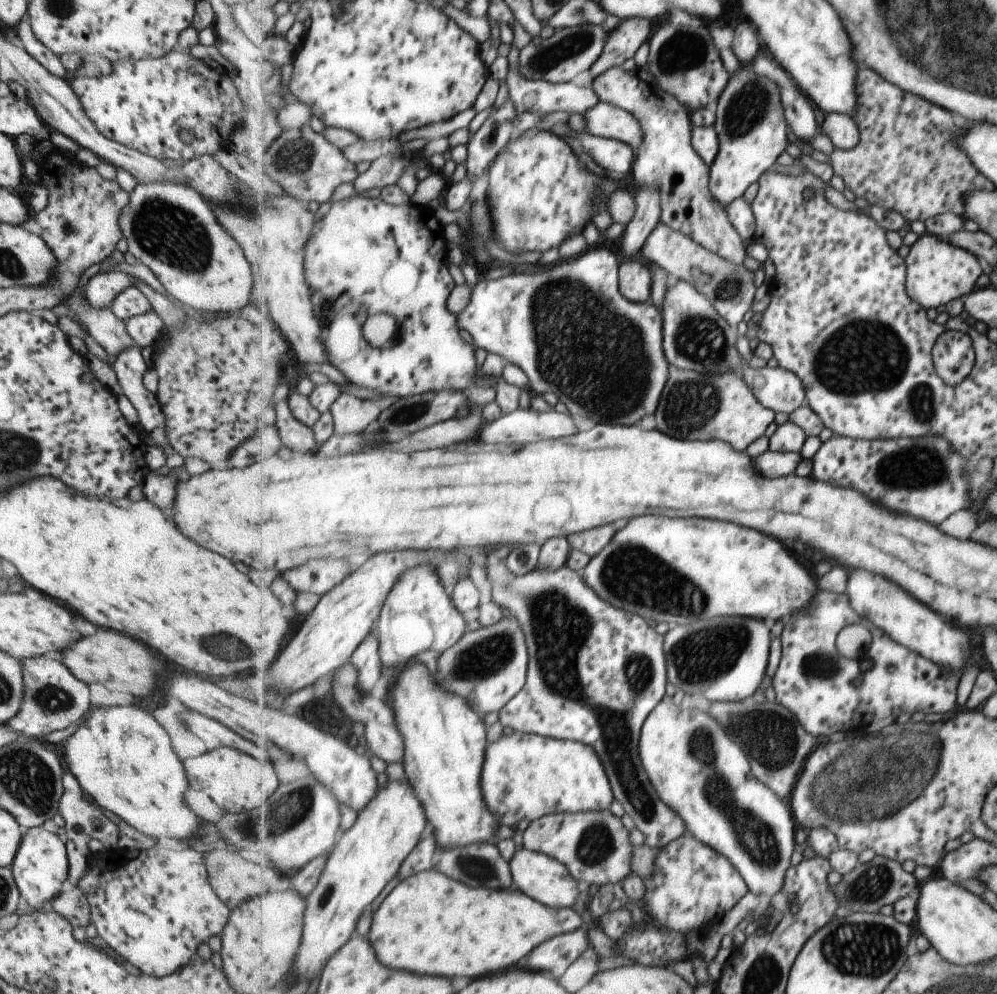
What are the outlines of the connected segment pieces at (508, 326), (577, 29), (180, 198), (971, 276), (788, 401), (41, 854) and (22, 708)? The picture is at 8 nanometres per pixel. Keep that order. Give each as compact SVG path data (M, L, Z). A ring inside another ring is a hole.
M601 242L579 256L537 272L509 274L496 280L479 276L458 324L478 347L520 367L528 377L528 389L539 395L552 392L569 413L590 418L596 424L633 426L657 412L663 388L669 382L670 362L664 353L663 312L651 302L633 302L622 295L620 264L613 249L609 242Z
M582 24L558 30L541 43L530 44L520 51L520 71L523 76L533 81L543 80L550 83L566 83L577 74L591 70L592 66L603 54L609 32L601 25Z
M164 182L139 183L130 192L129 202L118 219L128 251L137 263L145 264L163 288L179 303L209 312L244 313L249 306L252 272L241 247L225 234L200 194L187 186Z
M929 233L919 236L905 259L908 264L909 296L926 309L935 309L939 304L944 305L955 298L967 296L973 290L975 280L981 276L979 262L975 260L975 256L971 256L970 251L935 240L935 236L929 236Z
M781 366L760 369L742 367L743 378L756 397L771 410L790 415L806 400L806 388L798 374Z
M42 827L28 828L21 835L19 846L15 851L12 863L9 865L18 896L33 911L45 910L50 900L57 896L66 882L68 862L66 848L55 833L48 832Z
M29 657L19 662L23 675L23 697L17 712L5 723L19 734L35 738L67 728L69 724L78 724L90 707L87 685L53 658Z

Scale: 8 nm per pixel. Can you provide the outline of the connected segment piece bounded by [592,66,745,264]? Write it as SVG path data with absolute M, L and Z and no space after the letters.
M621 66L610 68L593 80L592 87L601 101L632 112L641 122L644 139L636 150L632 176L639 187L661 187L660 222L689 235L707 250L741 264L745 260L745 242L730 221L725 206L710 189L710 166L692 145L694 124L691 112L663 90L645 67L631 70Z

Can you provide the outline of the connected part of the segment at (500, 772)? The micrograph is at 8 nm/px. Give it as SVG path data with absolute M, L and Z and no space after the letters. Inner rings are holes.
M513 731L502 734L493 742L488 742L481 788L489 810L500 824L515 828L521 820L536 821L545 815L555 813L580 813L609 809L616 798L612 791L607 768L597 751L581 741L566 741L539 735Z

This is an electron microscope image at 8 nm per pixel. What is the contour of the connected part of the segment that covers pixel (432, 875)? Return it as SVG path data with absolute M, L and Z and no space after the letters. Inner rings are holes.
M430 868L393 885L372 917L367 938L374 948L377 946L377 956L385 966L397 970L421 970L421 974L447 978L479 978L517 966L521 958L530 956L540 944L581 927L587 929L584 924L573 908L547 906L519 889L471 888Z

